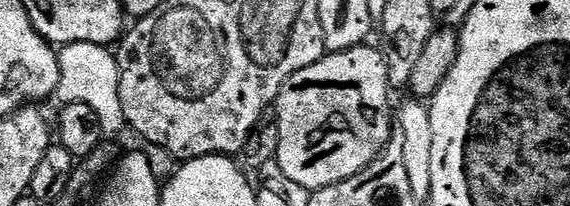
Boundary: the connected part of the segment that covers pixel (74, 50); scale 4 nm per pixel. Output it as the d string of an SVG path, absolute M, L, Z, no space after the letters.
M73 43L66 46L65 52L59 59L57 97L60 97L63 105L85 103L85 107L93 107L93 111L97 111L97 119L101 119L104 138L111 139L122 129L128 128L125 111L121 111L119 59L106 45Z

